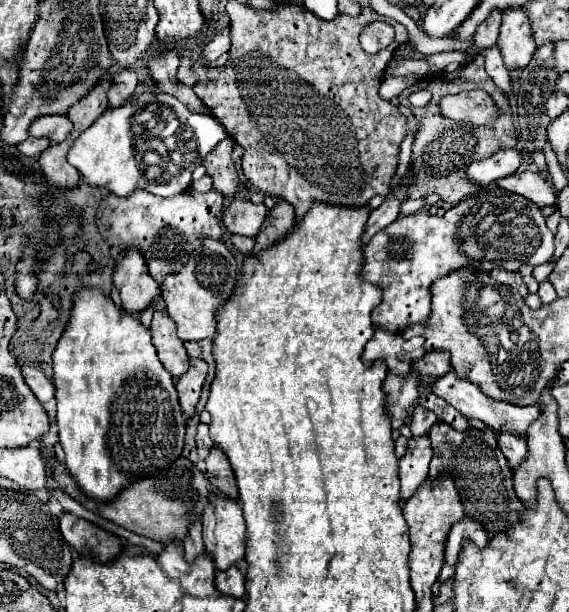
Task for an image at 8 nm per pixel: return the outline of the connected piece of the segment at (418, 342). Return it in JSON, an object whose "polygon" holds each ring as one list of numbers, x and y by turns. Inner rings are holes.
{"polygon":[[375,331,371,341,365,345,361,361,371,367,375,361,383,361,387,369,399,377,411,371,411,365,425,355,421,337,405,341,401,335,391,335,385,331]]}

